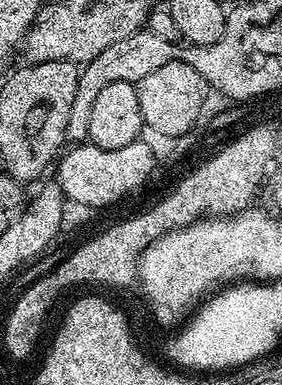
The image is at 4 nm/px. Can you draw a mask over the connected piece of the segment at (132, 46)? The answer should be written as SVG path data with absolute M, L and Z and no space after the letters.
M144 29L127 39L113 43L106 51L101 51L95 59L86 62L81 69L80 81L77 84L75 103L71 109L71 119L68 121L67 139L75 145L84 144L89 138L91 109L98 99L99 93L109 83L131 82L138 84L141 80L174 60L173 45L168 36L153 29Z

